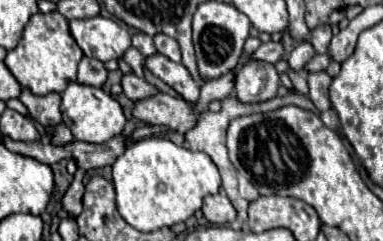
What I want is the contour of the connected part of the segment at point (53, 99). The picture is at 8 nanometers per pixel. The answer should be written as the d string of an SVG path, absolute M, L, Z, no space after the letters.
M23 88L19 100L25 104L29 116L33 120L37 120L41 126L53 128L61 122L61 112L59 112L61 94L49 92L49 96L33 96L33 92L29 92L29 88Z

